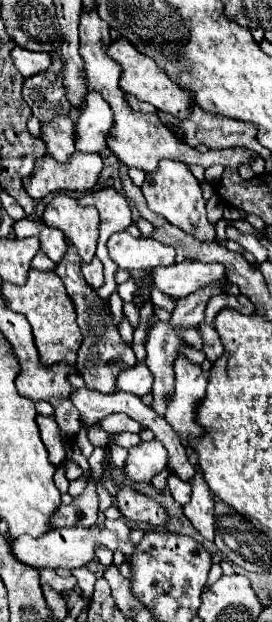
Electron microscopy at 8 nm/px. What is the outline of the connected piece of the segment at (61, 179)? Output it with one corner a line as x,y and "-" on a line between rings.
74,152
70,162
56,162
50,156
42,156
32,174
22,178
22,186
34,200
56,192
88,192
98,182
102,166
100,154

